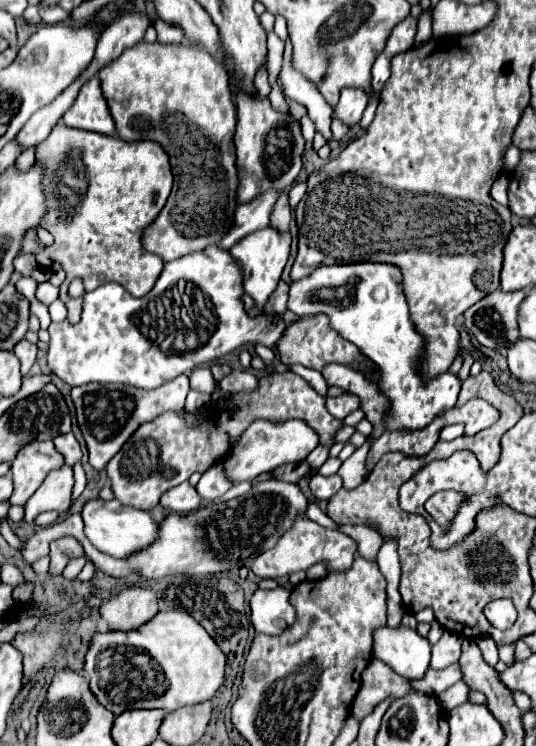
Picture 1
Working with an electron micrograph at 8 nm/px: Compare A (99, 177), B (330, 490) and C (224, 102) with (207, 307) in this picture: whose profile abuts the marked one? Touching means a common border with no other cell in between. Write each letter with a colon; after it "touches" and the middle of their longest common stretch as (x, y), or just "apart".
A: touches (125, 288)
B: apart
C: touches (190, 252)

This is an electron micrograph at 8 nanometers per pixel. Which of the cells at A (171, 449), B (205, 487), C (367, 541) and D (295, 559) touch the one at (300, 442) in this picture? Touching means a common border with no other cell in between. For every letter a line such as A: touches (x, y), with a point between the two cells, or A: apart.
A: touches (277, 422)
B: touches (226, 472)
C: apart
D: apart

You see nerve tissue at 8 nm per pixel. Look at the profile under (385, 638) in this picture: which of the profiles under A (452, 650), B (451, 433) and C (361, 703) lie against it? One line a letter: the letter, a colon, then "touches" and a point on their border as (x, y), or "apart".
A: touches (430, 656)
B: apart
C: touches (392, 668)

